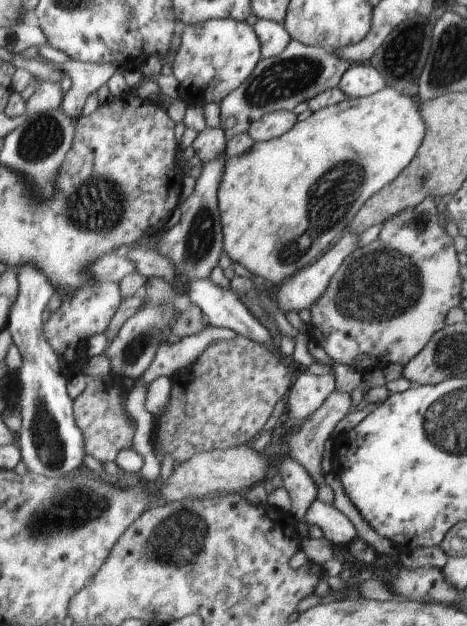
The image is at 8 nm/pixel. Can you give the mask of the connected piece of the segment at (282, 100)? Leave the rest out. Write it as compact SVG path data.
M291 40L275 57L261 58L251 75L220 102L221 125L226 139L247 132L254 121L266 113L277 110L293 110L299 103L309 101L324 91L337 88L345 71L351 67L349 60L319 46L308 46Z

